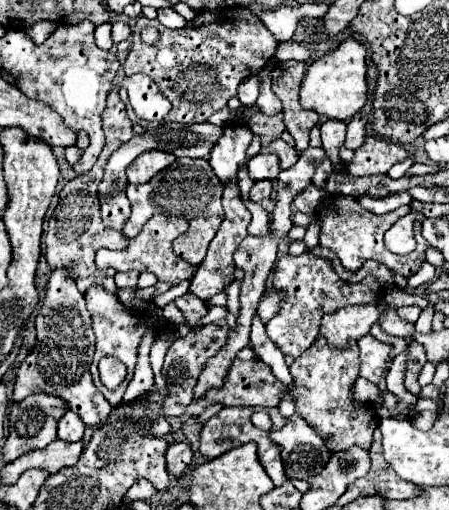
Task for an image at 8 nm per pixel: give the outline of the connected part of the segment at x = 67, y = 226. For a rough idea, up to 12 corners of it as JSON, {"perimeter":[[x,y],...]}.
{"perimeter":[[74,177],[46,229],[46,261],[72,267],[80,293],[114,277],[98,271],[100,247],[130,237],[104,227],[98,185]]}

